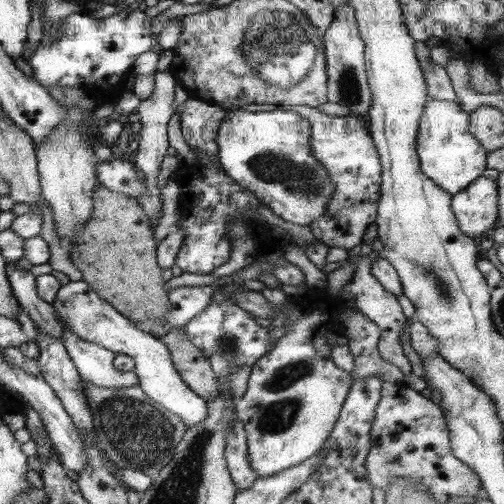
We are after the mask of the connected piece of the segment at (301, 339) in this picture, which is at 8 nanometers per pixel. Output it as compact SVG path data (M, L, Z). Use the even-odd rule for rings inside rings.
M376 251L369 255L360 255L354 259L358 266L351 280L336 294L328 292L327 285L321 289L308 288L308 296L302 298L290 297L280 288L264 287L261 293L273 306L273 313L269 320L276 320L282 314L282 309L287 308L287 318L284 321L286 334L275 342L268 354L259 358L255 362L251 374L249 375L247 390L239 401L233 401L235 416L245 425L247 434L247 451L249 463L257 472L257 478L269 477L281 470L292 468L307 458L314 456L324 446L334 425L340 416L345 398L351 389L353 378L349 372L342 370L332 360L333 338L336 334L342 334L343 318L345 312L357 310L361 312L370 322L376 324L381 331L378 341L378 353L382 359L390 361L400 368L404 376L410 376L412 365L408 357L404 354L400 344L402 329L409 318L402 313L402 307L398 303L395 294L388 292L380 281L372 274L371 260L377 257L380 252Z

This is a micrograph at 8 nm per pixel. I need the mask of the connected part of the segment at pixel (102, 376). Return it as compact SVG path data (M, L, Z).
M62 320L62 323L64 323L64 326L62 326L62 333L64 333L62 334L62 337L64 337L63 343L66 352L73 360L73 363L82 378L91 380L94 384L97 384L102 388L120 388L138 385L139 380L133 370L127 370L124 372L114 368L113 360L115 357L115 352L112 352L99 344L78 338L78 336L70 330L68 323L64 322L64 320Z

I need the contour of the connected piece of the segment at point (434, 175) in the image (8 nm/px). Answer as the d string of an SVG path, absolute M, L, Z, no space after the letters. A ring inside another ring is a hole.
M430 98L424 103L424 114L420 118L416 141L421 171L431 178L440 189L450 195L466 190L487 168L487 150L470 134L470 114L456 102Z

